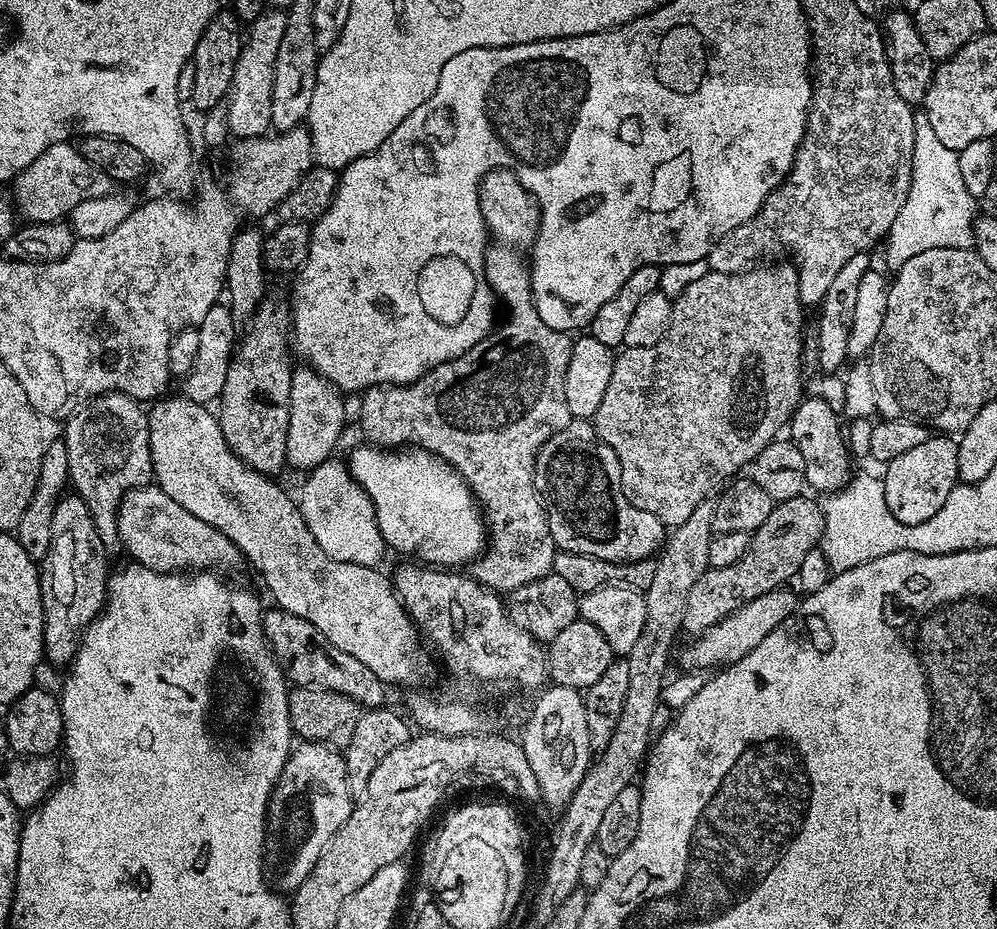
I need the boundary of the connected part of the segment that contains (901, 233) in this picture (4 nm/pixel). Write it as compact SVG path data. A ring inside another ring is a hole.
M917 119L914 126L910 190L883 245L884 260L889 264L889 269L901 268L903 264L910 262L910 258L914 258L914 254L922 254L922 250L949 246L973 247L972 228L978 217L978 204L962 182L956 154L957 149L942 146L942 142L938 142L938 134L934 134L927 119Z

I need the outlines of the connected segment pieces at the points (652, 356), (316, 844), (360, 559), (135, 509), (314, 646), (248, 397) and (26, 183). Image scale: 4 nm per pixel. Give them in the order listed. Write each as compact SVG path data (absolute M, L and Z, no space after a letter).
M791 263L772 264L769 268L756 268L722 274L709 270L698 282L686 286L680 296L672 301L672 317L666 334L654 346L625 347L616 356L614 374L610 374L610 386L594 417L596 434L601 444L610 446L618 458L620 481L626 498L638 510L654 514L666 526L675 526L686 522L690 513L713 494L719 493L737 474L749 467L753 460L766 450L766 446L781 435L780 427L787 425L792 413L806 392L806 373L800 369L800 355L804 352L804 312L806 305L800 300L800 279Z
M313 740L297 743L268 803L270 835L266 840L266 856L270 868L276 871L281 889L294 890L308 877L330 838L334 838L346 818L350 818L353 807L354 798L346 782L343 755L330 744Z
M336 459L322 461L305 475L308 477L298 495L300 513L310 534L314 534L314 542L318 542L330 558L371 568L379 565L386 553L384 539L378 530L378 518L366 490L362 490L360 483L352 477L347 463Z
M155 483L127 492L120 500L116 521L122 548L132 555L135 563L155 572L188 574L193 570L224 570L220 568L236 568L242 564L240 551L222 530L210 526L210 522L202 522L202 518L194 518L190 510L182 510Z
M275 606L269 608L264 612L264 637L268 639L268 646L276 655L280 669L295 687L328 688L365 709L379 708L385 703L386 685L374 670L368 669L351 654L338 650L338 646L326 642L324 635L314 630L306 618L298 618L298 614L284 612Z
M264 299L260 309L253 315L252 323L235 345L226 373L226 384L218 399L218 419L230 450L245 464L269 478L286 468L286 434L290 430L290 378L294 367L294 356L290 351L291 327L289 305L285 301L283 304L280 300Z
M65 142L42 150L42 154L38 154L38 158L34 158L30 166L26 166L26 170L17 174L10 191L17 213L25 221L33 224L51 224L63 221L72 213L74 206L78 206L78 202L109 195L113 191L112 187L112 177L97 170L80 153L79 147Z

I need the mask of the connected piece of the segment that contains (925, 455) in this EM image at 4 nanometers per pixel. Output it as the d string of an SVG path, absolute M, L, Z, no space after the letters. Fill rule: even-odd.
M930 434L926 442L906 450L906 454L899 458L887 461L883 468L884 497L890 514L906 526L918 526L942 510L946 498L950 498L950 490L954 490L960 480L958 443L948 434Z

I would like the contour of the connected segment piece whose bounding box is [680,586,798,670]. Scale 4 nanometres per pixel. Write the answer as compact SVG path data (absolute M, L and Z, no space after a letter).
M785 586L775 588L770 594L762 594L760 598L754 598L754 602L746 602L746 606L734 610L734 614L710 626L706 632L699 633L693 639L696 640L693 644L688 644L681 650L681 669L709 670L708 668L713 668L712 670L716 670L721 666L738 662L738 658L750 654L750 650L754 650L754 646L758 646L758 642L762 642L766 634L770 634L787 616L797 611L798 596L790 589L791 587Z

